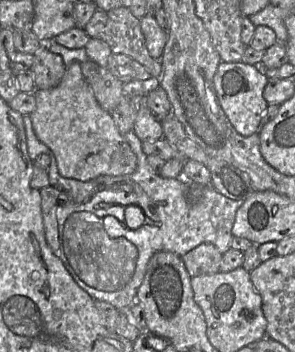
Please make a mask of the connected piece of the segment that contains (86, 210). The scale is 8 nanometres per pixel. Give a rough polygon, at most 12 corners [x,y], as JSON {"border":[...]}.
{"border":[[23,116],[32,161],[50,157],[57,256],[95,301],[136,302],[150,258],[202,243],[223,255],[244,201],[164,178],[59,174]]}

